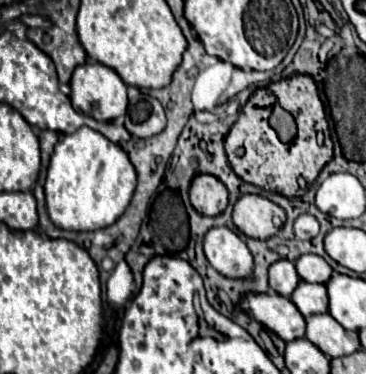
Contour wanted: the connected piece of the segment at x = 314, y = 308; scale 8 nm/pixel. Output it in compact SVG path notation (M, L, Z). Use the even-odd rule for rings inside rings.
M300 281L298 287L292 291L290 301L298 307L298 311L304 317L310 317L314 313L326 313L328 311L328 297L326 287L320 283L308 283Z

